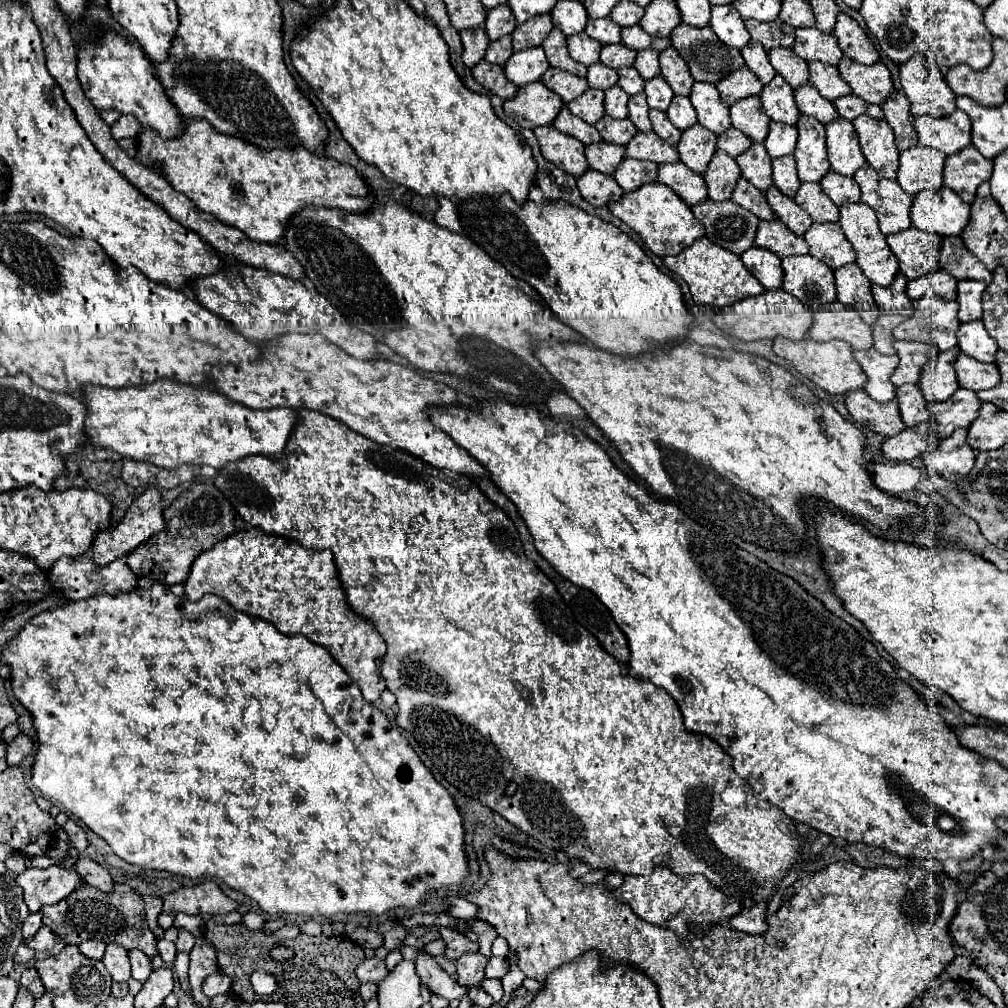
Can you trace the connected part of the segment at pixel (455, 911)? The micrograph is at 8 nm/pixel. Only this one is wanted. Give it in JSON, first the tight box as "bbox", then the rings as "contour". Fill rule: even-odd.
{"bbox":[449,896,479,918],"contour":[[[461,896],[453,898],[449,904],[451,904],[449,914],[455,918],[475,918],[475,914],[479,912],[473,902],[469,902],[467,898],[461,898]]]}

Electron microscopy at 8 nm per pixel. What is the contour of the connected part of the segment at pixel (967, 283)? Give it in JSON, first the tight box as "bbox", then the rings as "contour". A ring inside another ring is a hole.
{"bbox":[957,280,985,322],"contour":[[[961,280],[957,284],[957,302],[959,302],[959,320],[971,322],[981,320],[981,296],[985,292],[985,284],[977,280]]]}

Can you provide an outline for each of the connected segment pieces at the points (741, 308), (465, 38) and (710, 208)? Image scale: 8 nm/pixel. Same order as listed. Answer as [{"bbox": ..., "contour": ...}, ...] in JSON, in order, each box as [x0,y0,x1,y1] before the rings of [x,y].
[{"bbox":[715,290,813,340],"contour":[[[767,290],[759,296],[751,296],[745,300],[739,300],[731,306],[721,308],[715,314],[715,324],[729,336],[735,336],[739,340],[775,340],[777,336],[789,338],[789,340],[803,340],[807,336],[807,330],[813,324],[813,312],[795,296],[783,292],[783,290]]]},{"bbox":[461,26,489,68],"contour":[[[483,26],[473,28],[473,30],[463,30],[461,34],[461,42],[463,42],[463,62],[473,68],[477,62],[481,62],[485,58],[487,46],[489,46],[489,38]]]},{"bbox":[691,200,759,254],"contour":[[[705,200],[693,206],[691,210],[695,218],[705,226],[707,236],[715,244],[735,254],[743,254],[753,246],[759,218],[741,208],[739,204],[731,200],[727,202]]]}]

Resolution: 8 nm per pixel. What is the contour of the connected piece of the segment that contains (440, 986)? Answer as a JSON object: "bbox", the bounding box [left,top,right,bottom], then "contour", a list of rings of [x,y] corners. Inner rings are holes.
{"bbox":[417,954,465,1000],"contour":[[[419,954],[417,960],[417,972],[421,976],[421,980],[425,982],[425,986],[429,988],[431,994],[441,996],[445,1000],[461,1000],[465,996],[465,988],[461,984],[457,984],[457,980],[453,980],[437,962],[433,956],[429,954]]]}

